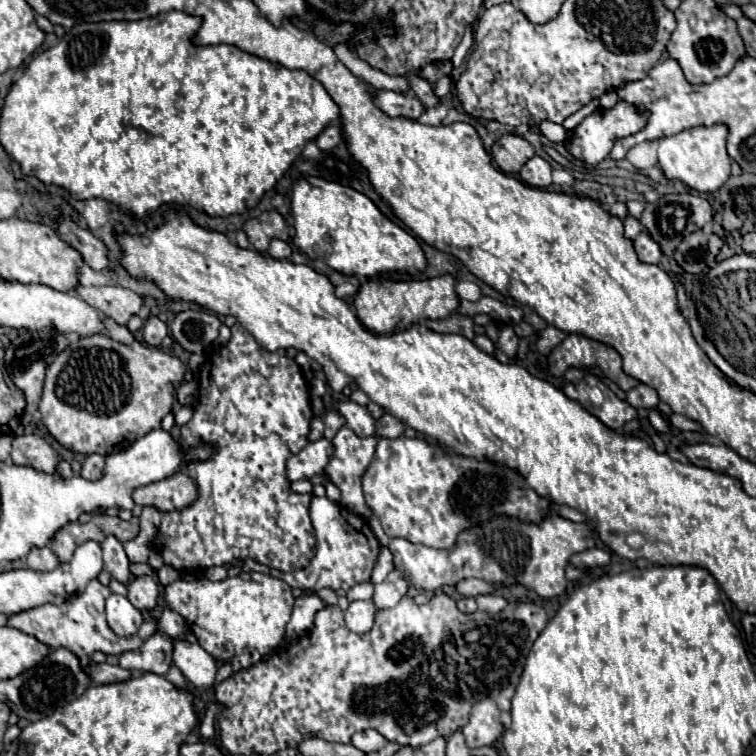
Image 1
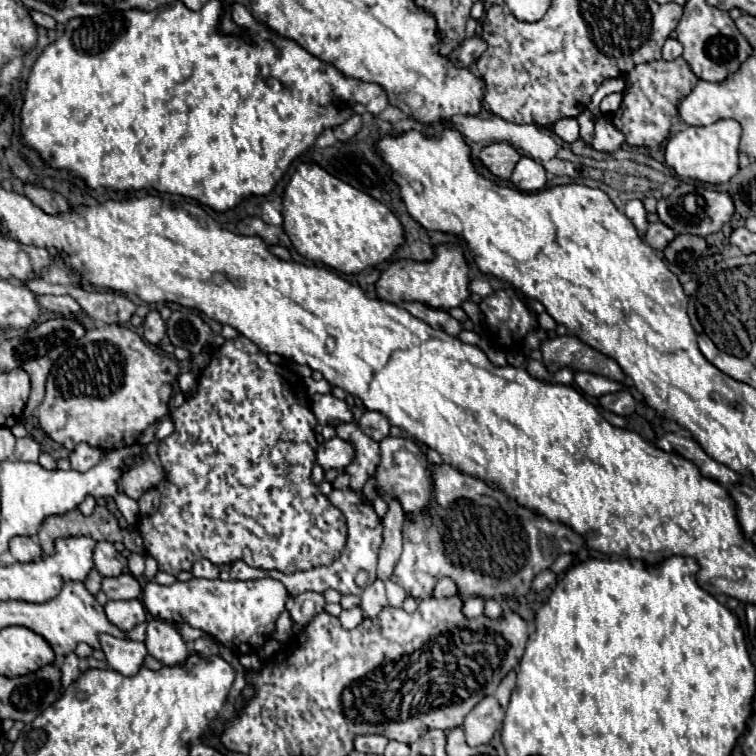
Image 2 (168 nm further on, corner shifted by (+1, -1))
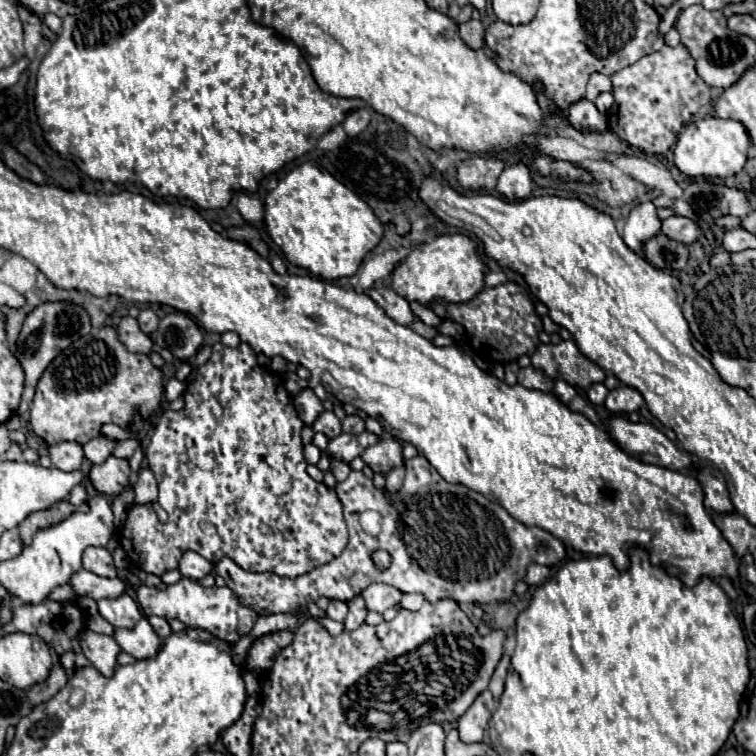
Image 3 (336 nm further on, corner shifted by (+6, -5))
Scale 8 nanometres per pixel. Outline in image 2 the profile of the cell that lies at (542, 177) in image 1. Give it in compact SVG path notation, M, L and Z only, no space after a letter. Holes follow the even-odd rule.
M522 157L512 173L512 183L520 189L520 191L540 191L546 185L546 169L542 167L542 163L530 159L530 157Z

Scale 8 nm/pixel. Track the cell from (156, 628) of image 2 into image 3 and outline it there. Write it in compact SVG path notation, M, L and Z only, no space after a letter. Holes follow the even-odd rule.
M145 617L133 629L115 629L113 639L121 647L121 651L133 655L135 659L153 657L161 649L161 639Z

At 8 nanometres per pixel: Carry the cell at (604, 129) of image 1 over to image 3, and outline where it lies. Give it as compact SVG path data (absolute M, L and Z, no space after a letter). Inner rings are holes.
M663 45L659 51L643 55L637 63L623 67L611 77L614 103L608 110L609 128L633 149L643 153L663 155L675 143L677 135L691 121L691 117L711 103L711 87L697 75L693 57L685 45Z

